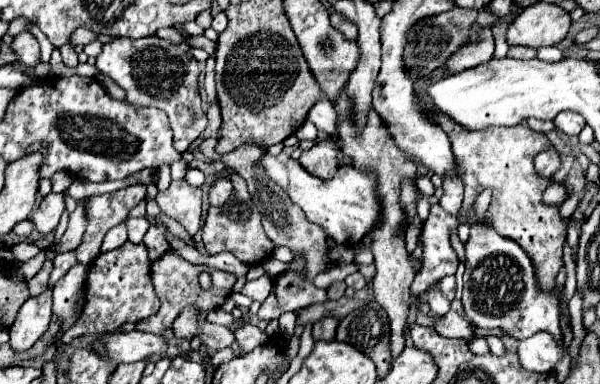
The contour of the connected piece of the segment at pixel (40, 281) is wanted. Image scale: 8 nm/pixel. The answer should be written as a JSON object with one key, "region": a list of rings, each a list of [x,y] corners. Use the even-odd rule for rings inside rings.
{"region":[[[46,260],[44,266],[40,268],[40,272],[28,280],[28,288],[30,288],[30,296],[38,296],[46,286],[48,286],[48,278],[52,274],[52,260]]]}

